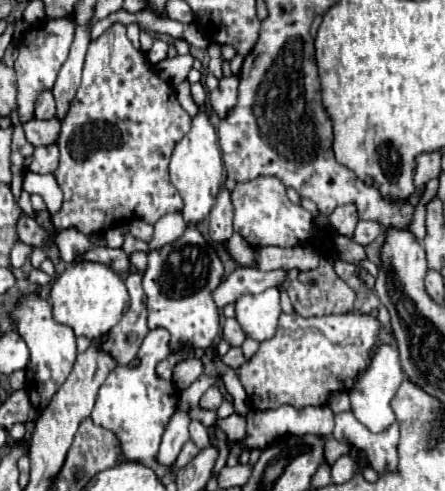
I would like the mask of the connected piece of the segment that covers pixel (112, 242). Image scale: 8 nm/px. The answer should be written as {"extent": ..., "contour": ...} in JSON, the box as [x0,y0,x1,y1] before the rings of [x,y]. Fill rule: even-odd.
{"extent":[105,227,123,247],"contour":[[[111,227],[107,233],[105,233],[105,243],[109,247],[121,247],[123,245],[123,231],[119,227]]]}

